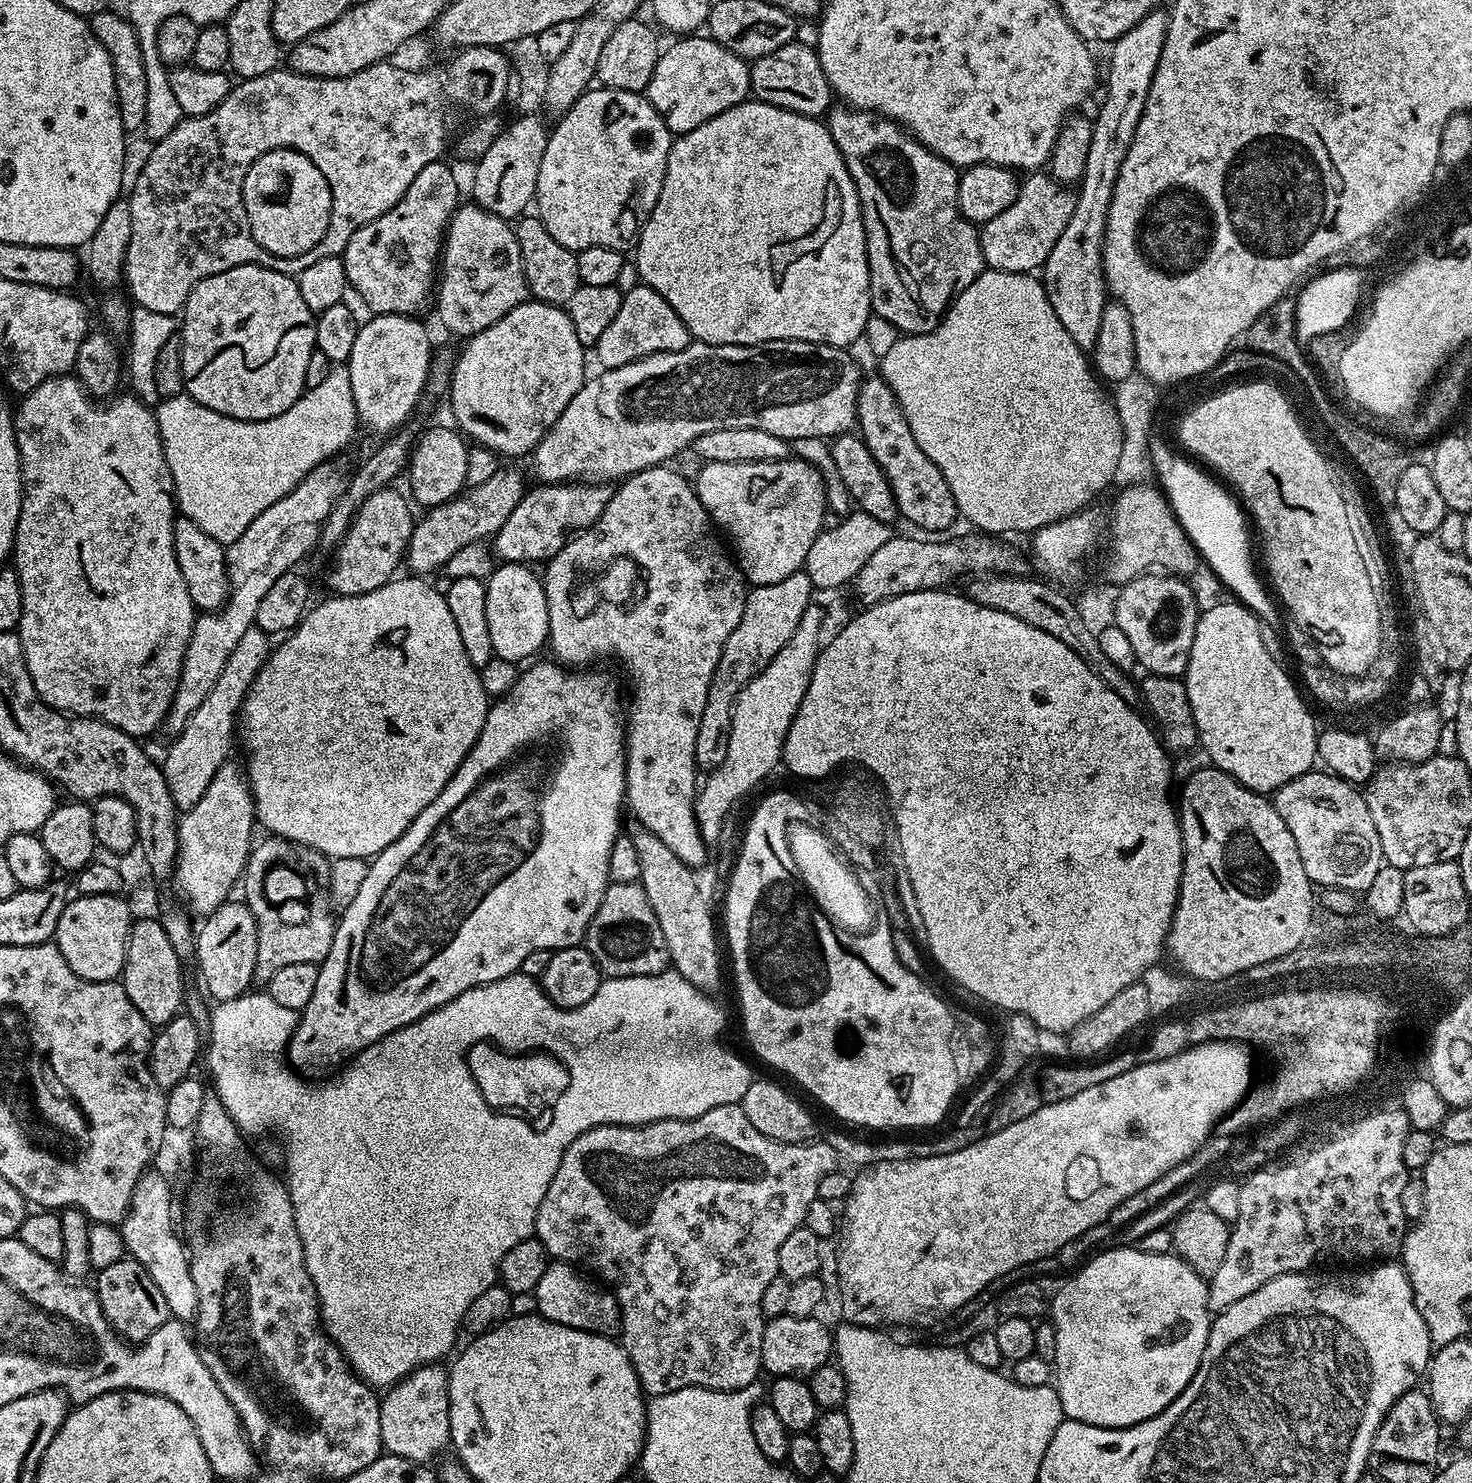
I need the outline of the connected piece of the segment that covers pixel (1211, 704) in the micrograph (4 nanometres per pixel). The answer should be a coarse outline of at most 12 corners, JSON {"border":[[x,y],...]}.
{"border":[[1239,602],[1199,613],[1182,679],[1198,744],[1272,794],[1318,727]]}

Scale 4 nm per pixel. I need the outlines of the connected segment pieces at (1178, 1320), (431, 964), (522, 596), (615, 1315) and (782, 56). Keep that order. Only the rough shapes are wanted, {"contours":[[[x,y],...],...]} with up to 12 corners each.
{"contours":[[[1097,1251],[1051,1297],[1067,1419],[1129,1428],[1192,1381],[1208,1284]],[[536,664],[371,857],[286,1059],[316,1078],[587,937],[608,672]],[[500,562],[486,577],[495,659],[519,665],[548,643],[544,581]],[[549,1263],[536,1311],[583,1332],[611,1337],[620,1303],[583,1271]],[[811,43],[751,61],[757,100],[823,117],[834,93]]]}

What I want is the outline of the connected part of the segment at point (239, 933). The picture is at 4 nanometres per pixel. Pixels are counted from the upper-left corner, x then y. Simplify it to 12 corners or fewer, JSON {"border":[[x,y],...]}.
{"border":[[247,903],[203,917],[194,961],[213,1001],[256,980],[258,924]]}

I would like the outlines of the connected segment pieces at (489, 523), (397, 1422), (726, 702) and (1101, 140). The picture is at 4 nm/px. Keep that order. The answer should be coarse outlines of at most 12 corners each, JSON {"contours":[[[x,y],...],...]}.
{"contours":[[[502,466],[412,525],[406,568],[436,574],[495,537],[526,491]],[[448,1371],[381,1397],[383,1451],[427,1465],[450,1444]],[[803,570],[755,585],[698,726],[696,763],[726,760],[736,697],[813,603]],[[1169,13],[1111,41],[1108,97],[1062,238],[1042,265],[1058,322],[1099,338],[1104,231]]]}

